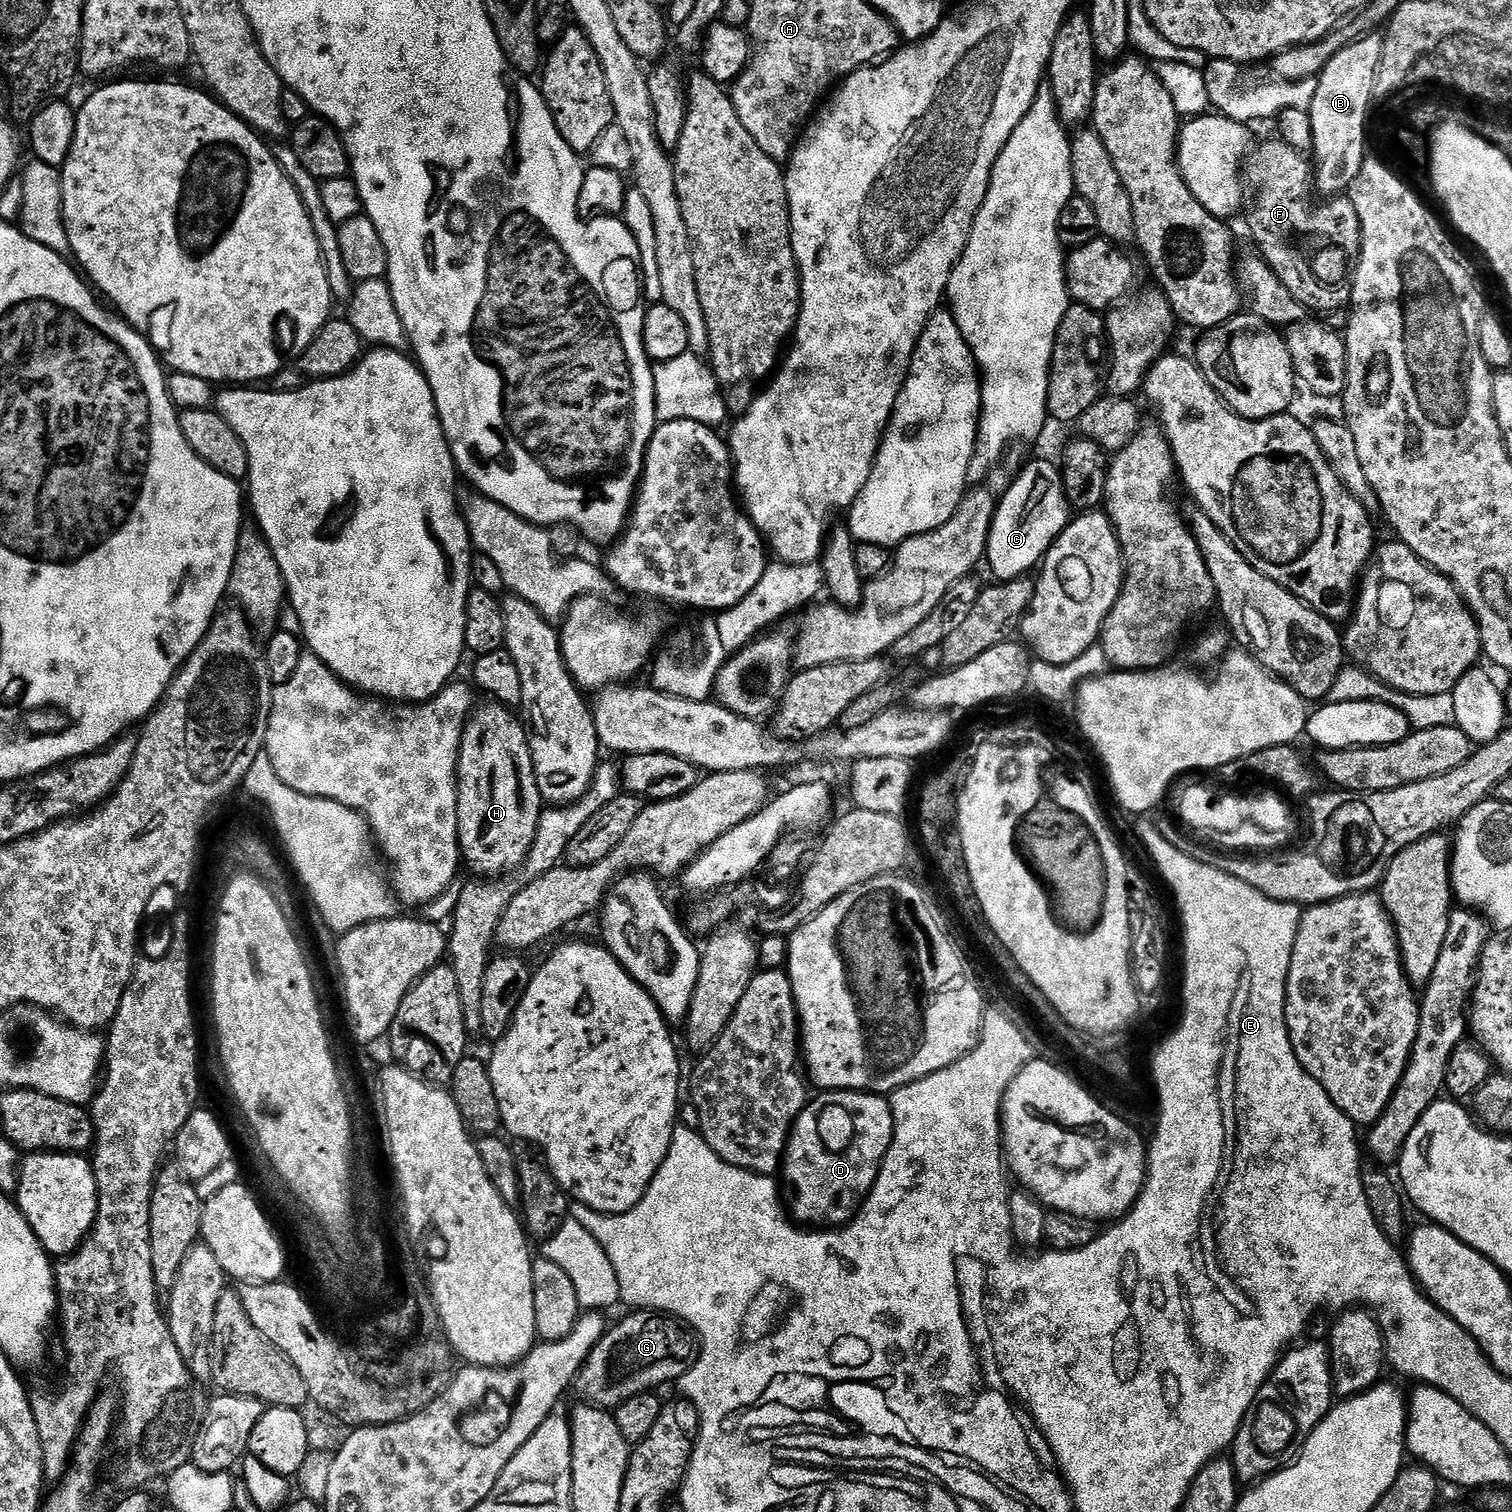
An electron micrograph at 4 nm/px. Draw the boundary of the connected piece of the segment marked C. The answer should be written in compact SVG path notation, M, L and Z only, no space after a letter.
M1053 461L1025 463L1019 473L1020 476L1015 477L999 497L988 532L986 564L988 562L992 567L995 579L1000 582L1027 577L1028 571L1043 561L1056 537L1072 518L1072 510L1064 494L1063 476Z

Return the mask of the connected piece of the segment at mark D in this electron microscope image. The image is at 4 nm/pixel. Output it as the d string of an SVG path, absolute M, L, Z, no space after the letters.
M835 1090L825 1091L820 1097L809 1099L808 1105L801 1110L796 1117L795 1124L788 1137L787 1147L782 1157L782 1173L784 1172L784 1186L782 1182L782 1196L786 1201L787 1211L793 1221L804 1226L843 1226L856 1215L865 1196L874 1186L877 1174L880 1173L880 1163L884 1160L888 1148L892 1144L892 1105L883 1095L876 1095L872 1092L837 1092Z

